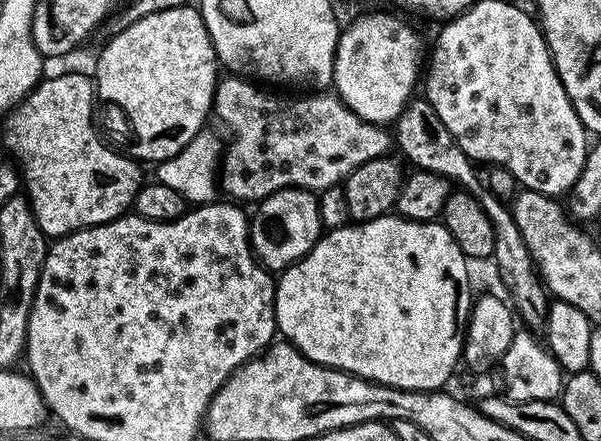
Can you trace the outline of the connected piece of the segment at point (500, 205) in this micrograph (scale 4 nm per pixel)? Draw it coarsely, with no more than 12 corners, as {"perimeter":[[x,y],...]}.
{"perimeter":[[413,97],[395,143],[414,168],[476,197],[495,229],[492,262],[526,328],[551,296],[506,200],[489,190],[432,105]]}

